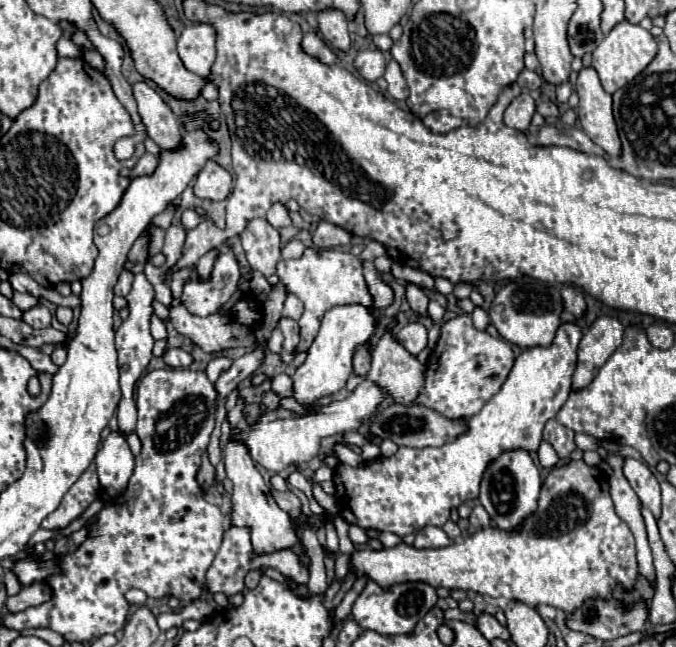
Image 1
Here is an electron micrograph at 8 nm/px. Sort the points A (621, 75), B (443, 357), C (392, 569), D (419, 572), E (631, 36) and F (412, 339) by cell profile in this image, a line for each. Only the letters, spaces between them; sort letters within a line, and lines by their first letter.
A E
B
C D
F

